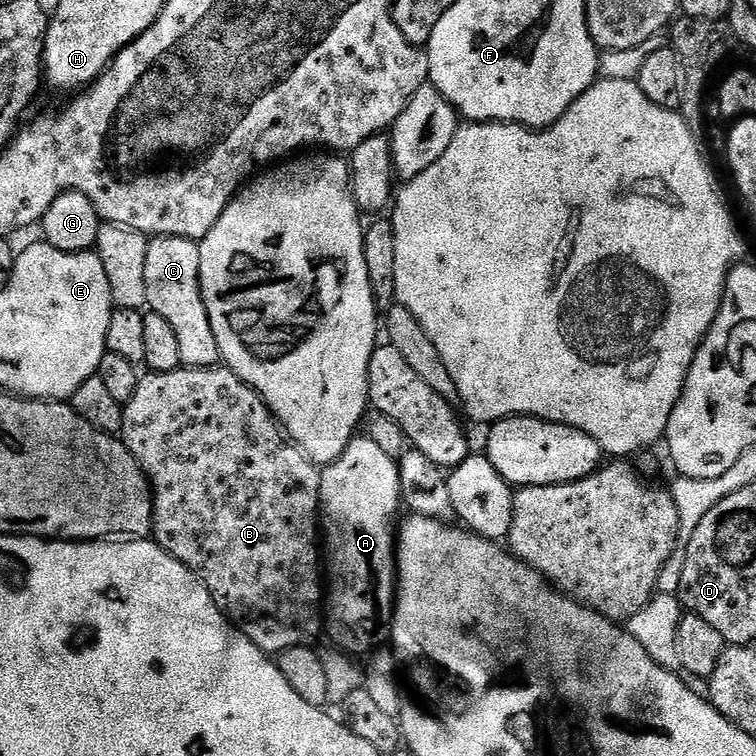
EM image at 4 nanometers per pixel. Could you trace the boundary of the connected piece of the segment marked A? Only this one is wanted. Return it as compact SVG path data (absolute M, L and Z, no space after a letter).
M353 438L349 440L346 450L330 464L323 465L320 474L320 519L322 525L322 540L326 545L326 636L337 649L349 654L368 652L379 649L380 643L389 639L392 630L392 609L396 603L396 537L398 535L398 519L396 515L402 512L402 493L400 490L400 465L393 457L388 456L376 445L366 438Z

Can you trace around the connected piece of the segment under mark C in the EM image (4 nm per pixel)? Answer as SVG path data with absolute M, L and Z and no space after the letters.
M177 236L149 239L146 250L146 305L174 329L183 367L214 368L221 363L218 342L214 339L214 329L210 327L210 314L206 314L206 302L200 289L200 245L197 241Z

